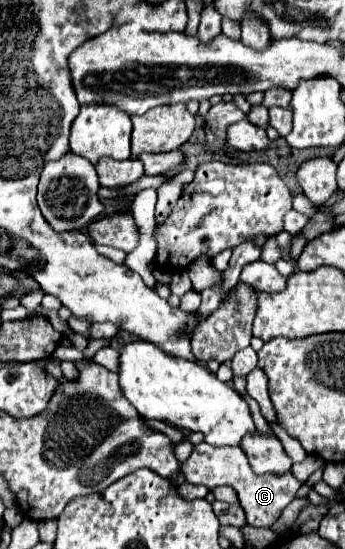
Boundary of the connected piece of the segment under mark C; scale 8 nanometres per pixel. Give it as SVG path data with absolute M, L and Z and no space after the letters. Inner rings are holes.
M201 442L193 448L187 462L181 464L181 472L187 474L185 478L187 478L189 484L203 484L209 492L215 490L217 486L231 486L237 492L239 504L243 506L243 510L247 514L247 524L255 526L255 528L273 526L273 522L279 518L283 508L295 498L297 490L303 486L303 482L299 482L293 474L283 474L283 476L263 474L257 476L251 470L247 456L243 454L239 446L215 447L207 444L207 442Z

